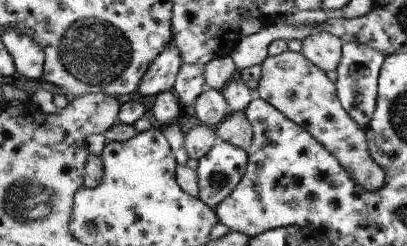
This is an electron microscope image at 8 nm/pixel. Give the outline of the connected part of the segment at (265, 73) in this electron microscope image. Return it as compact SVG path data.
M288 50L280 55L269 56L260 64L262 74L257 89L258 97L314 136L332 156L338 158L342 168L346 168L346 172L350 172L360 186L370 192L382 188L384 176L376 176L380 174L380 166L376 166L370 158L365 128L354 122L352 116L344 110L338 100L335 83L326 72L311 64L301 53Z

